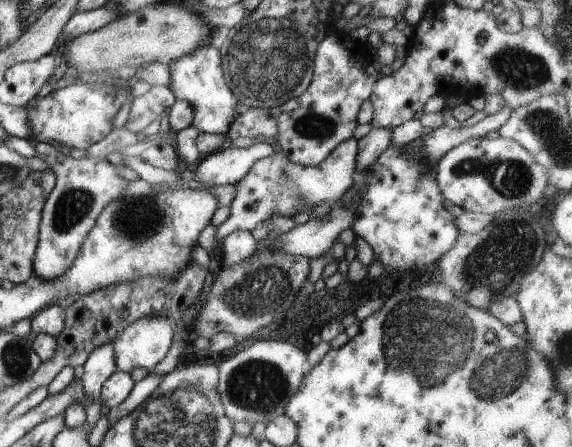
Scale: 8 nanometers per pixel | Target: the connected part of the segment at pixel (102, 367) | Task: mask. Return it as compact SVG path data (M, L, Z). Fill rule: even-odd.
M103 343L85 359L81 365L83 373L79 381L83 387L85 401L100 403L100 389L102 383L115 372L115 361L113 361L113 347L111 343Z

